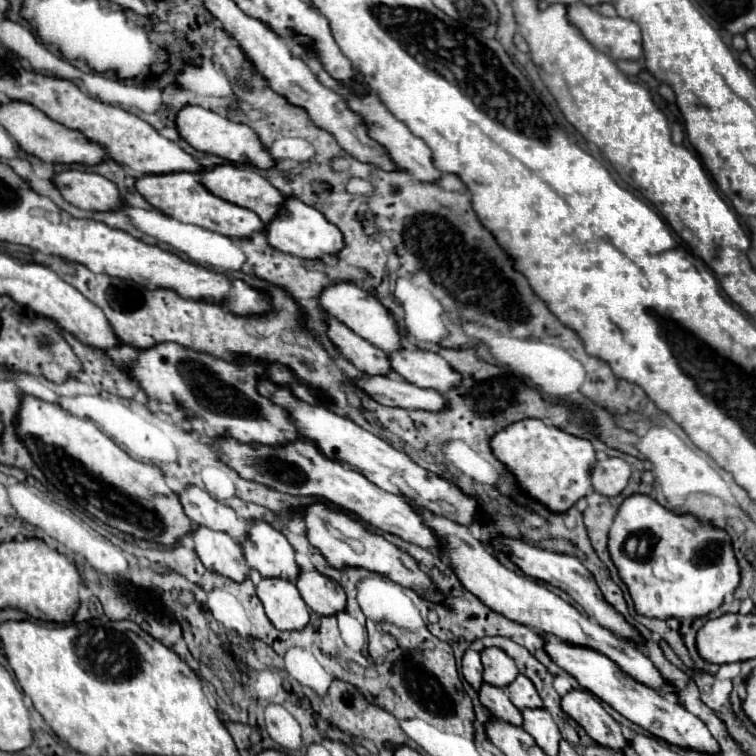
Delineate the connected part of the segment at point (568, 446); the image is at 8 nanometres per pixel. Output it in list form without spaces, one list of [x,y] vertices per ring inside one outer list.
[[[528,418],[514,422],[490,438],[492,454],[510,470],[516,478],[520,492],[554,514],[562,514],[572,508],[580,498],[592,492],[590,470],[596,462],[596,452],[590,440],[570,436],[556,426],[548,426],[542,420]]]

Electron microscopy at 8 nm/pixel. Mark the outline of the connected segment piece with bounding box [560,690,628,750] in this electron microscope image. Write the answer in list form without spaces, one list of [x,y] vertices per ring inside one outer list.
[[[570,690],[562,696],[560,706],[598,744],[614,750],[622,750],[628,744],[628,740],[622,736],[620,724],[602,708],[594,694],[586,690]]]

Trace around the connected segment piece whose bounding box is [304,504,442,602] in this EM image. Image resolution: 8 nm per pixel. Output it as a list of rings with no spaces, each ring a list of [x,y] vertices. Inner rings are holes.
[[[312,504],[304,512],[304,520],[306,520],[306,534],[308,534],[310,544],[326,556],[330,566],[334,566],[334,568],[360,566],[360,568],[378,572],[382,576],[388,576],[390,580],[398,582],[400,586],[422,590],[426,594],[426,598],[430,598],[434,602],[442,600],[442,596],[436,592],[434,582],[418,568],[418,564],[406,552],[398,550],[394,544],[390,544],[382,536],[368,532],[360,522],[352,520],[344,512],[336,512],[326,504]]]

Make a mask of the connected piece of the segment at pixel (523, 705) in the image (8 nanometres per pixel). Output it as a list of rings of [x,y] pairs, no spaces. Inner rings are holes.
[[[518,676],[508,688],[508,698],[512,700],[512,704],[518,710],[526,710],[526,708],[542,708],[542,700],[534,688],[534,684],[526,678],[526,676]]]

